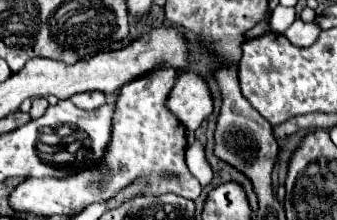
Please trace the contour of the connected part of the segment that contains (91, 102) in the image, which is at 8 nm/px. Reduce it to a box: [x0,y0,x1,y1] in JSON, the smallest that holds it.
[71,91,105,109]

